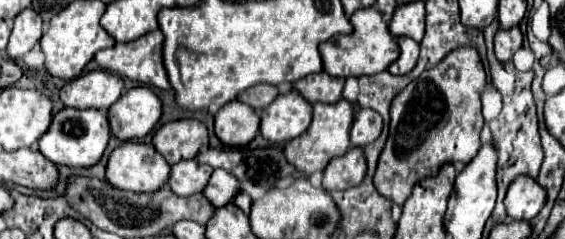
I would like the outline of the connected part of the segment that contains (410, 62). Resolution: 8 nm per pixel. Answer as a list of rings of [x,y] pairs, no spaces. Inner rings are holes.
[[[400,36],[398,46],[400,46],[400,56],[396,62],[390,64],[390,68],[388,68],[390,74],[406,74],[414,68],[416,60],[418,60],[418,42],[414,42],[408,36]]]

